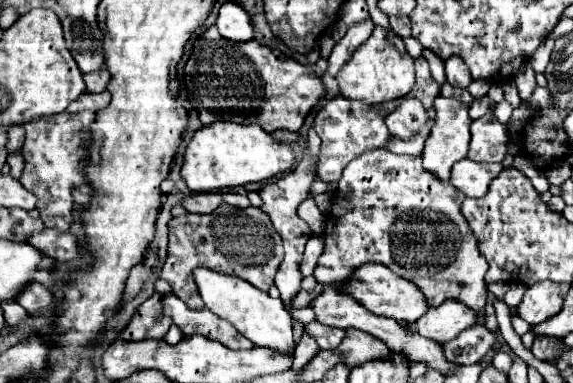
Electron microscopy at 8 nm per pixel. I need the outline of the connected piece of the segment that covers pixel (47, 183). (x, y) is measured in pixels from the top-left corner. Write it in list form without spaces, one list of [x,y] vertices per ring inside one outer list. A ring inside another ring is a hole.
[[[84,93],[80,99],[72,101],[66,111],[60,115],[50,115],[44,119],[36,119],[26,123],[26,141],[22,147],[22,157],[26,161],[20,183],[24,189],[32,191],[38,199],[36,209],[40,211],[40,219],[46,227],[68,231],[72,223],[72,189],[86,183],[84,177],[84,161],[88,155],[90,141],[90,123],[96,119],[96,113],[110,103],[110,93]]]

